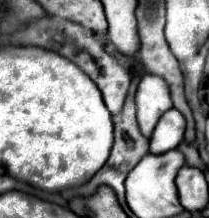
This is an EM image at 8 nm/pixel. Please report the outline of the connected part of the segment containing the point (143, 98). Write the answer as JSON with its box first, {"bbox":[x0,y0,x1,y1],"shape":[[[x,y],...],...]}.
{"bbox":[136,76,172,138],"shape":[[[144,76],[138,84],[136,92],[136,108],[138,108],[138,124],[144,138],[150,138],[160,116],[172,108],[170,90],[166,82],[158,76]]]}

